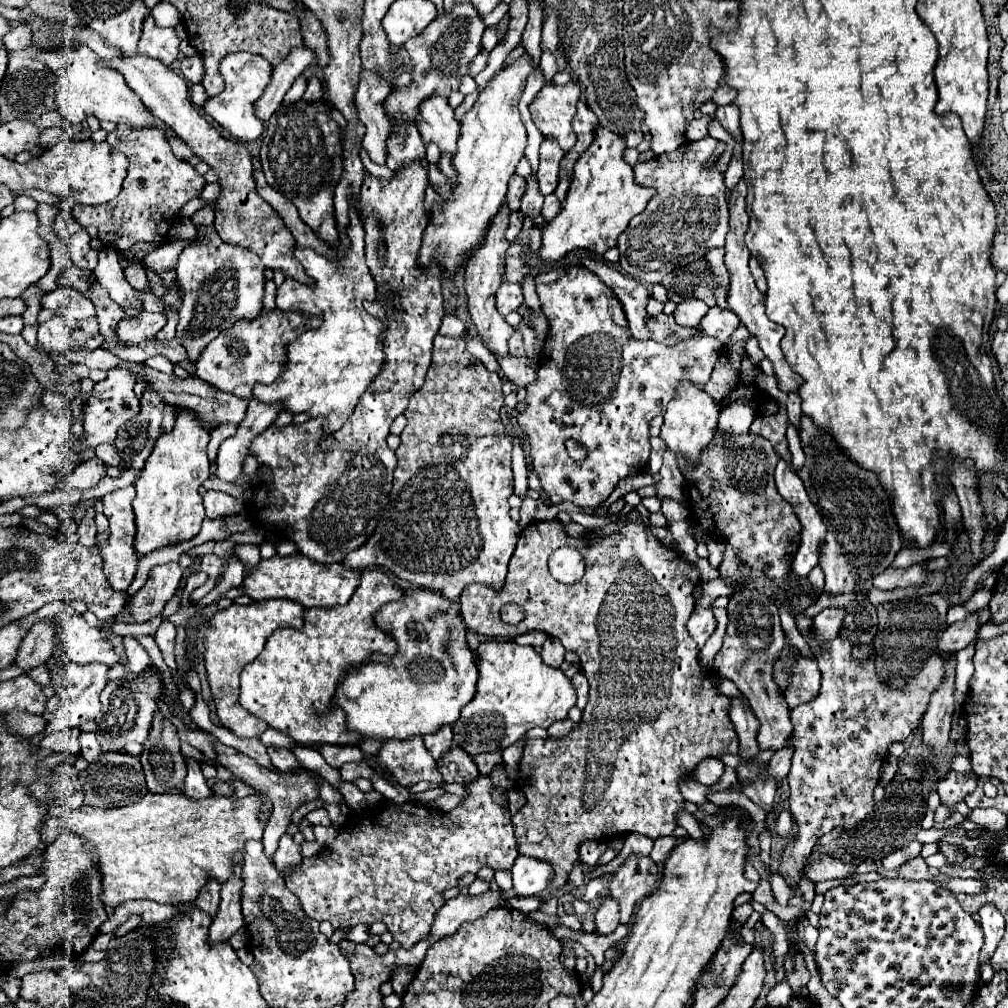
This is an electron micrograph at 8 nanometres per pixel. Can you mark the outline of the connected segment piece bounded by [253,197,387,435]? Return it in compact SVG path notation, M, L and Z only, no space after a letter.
M351 197L351 213L349 213L349 225L345 227L351 247L345 253L343 259L337 261L329 261L327 257L315 253L313 249L303 249L303 247L295 247L295 257L297 261L305 267L305 273L315 279L313 285L301 285L299 281L295 281L293 277L287 277L283 281L283 285L277 288L276 306L283 311L303 311L311 316L316 316L323 321L317 329L305 331L301 333L295 341L291 341L287 345L287 369L283 371L283 375L271 383L271 385L257 385L253 395L255 399L263 401L263 403L275 403L281 401L285 405L285 409L293 411L293 413L309 413L313 417L325 417L323 423L323 431L325 435L337 431L343 427L343 423L351 417L357 401L361 399L361 395L365 393L365 389L369 387L369 383L381 373L383 365L385 365L385 353L383 353L383 345L379 341L381 333L383 333L383 325L381 321L377 321L375 317L371 317L369 313L365 313L363 309L363 301L371 301L375 299L377 291L375 291L375 279L369 273L369 267L365 265L365 229L363 223L359 219L359 213L353 207L353 197Z

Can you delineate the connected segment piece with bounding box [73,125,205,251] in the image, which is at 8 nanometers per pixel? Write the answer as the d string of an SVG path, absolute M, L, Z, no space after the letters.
M117 125L117 129L113 133L107 135L107 141L121 153L127 155L129 159L129 171L127 177L123 181L123 189L121 193L103 205L75 205L73 215L75 219L87 227L87 225L97 225L99 227L99 239L103 239L109 247L117 249L117 251L129 251L133 243L137 241L159 241L165 243L171 237L165 233L169 231L171 223L177 221L177 211L193 197L197 197L201 193L201 189L205 187L205 179L187 163L187 161L179 161L175 159L175 155L171 153L171 147L167 143L165 133L161 133L161 129L129 129L127 125Z

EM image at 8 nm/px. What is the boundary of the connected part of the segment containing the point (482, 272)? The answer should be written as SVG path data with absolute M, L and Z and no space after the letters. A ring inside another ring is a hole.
M505 201L503 207L499 209L499 213L495 215L489 231L487 231L487 239L485 239L483 247L479 251L475 251L475 255L469 259L469 263L465 267L465 283L467 283L467 297L469 297L471 319L473 319L475 327L477 327L477 335L481 337L481 341L485 343L485 347L493 355L497 355L497 357L507 357L509 355L507 341L513 335L513 327L503 319L503 315L495 307L495 293L501 287L505 251L509 247L509 241L505 239L505 229L509 227L509 213L511 211L509 211L507 201Z

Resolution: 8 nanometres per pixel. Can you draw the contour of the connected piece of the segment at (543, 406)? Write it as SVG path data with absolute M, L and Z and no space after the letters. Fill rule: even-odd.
M571 267L561 279L549 285L539 283L537 293L541 299L541 311L545 311L549 319L549 333L545 347L539 353L537 381L527 385L529 407L519 413L517 421L529 437L533 467L549 501L553 505L573 501L581 507L599 507L615 489L619 479L637 473L633 463L649 461L649 423L653 417L665 413L667 403L675 395L679 379L689 379L703 387L709 381L713 365L721 357L725 345L707 333L697 333L697 337L672 346L651 339L633 339L621 303L617 297L613 297L613 291L603 285L603 281L587 267ZM567 439L575 439L589 449L585 461L579 463L567 455Z

